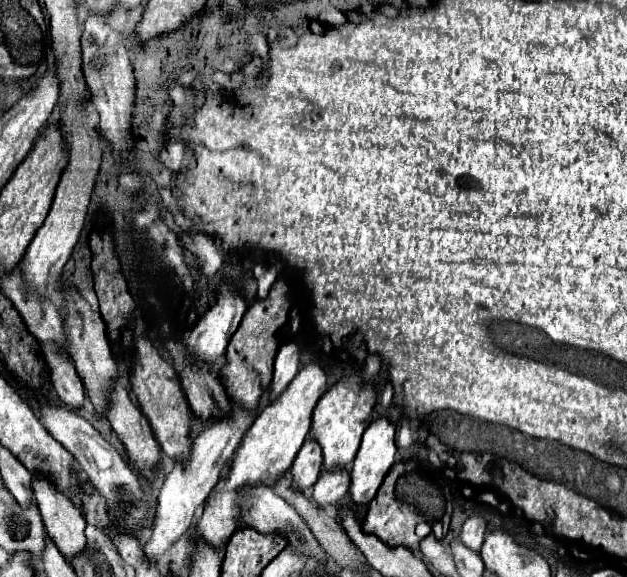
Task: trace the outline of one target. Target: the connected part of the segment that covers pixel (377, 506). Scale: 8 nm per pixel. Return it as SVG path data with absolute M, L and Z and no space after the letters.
M403 460L403 462L393 464L393 468L391 468L389 474L385 476L385 480L383 480L377 496L375 496L373 502L369 504L369 510L367 510L367 516L365 516L365 522L363 522L363 530L365 530L367 534L373 532L375 536L379 536L379 538L381 538L385 544L389 544L389 546L407 546L407 548L417 550L417 546L419 546L419 542L421 542L421 538L415 534L415 526L423 520L421 514L417 512L415 506L405 504L405 502L401 502L401 500L395 496L397 478L406 473L407 469L416 469L418 464L419 462L417 462L417 460Z

